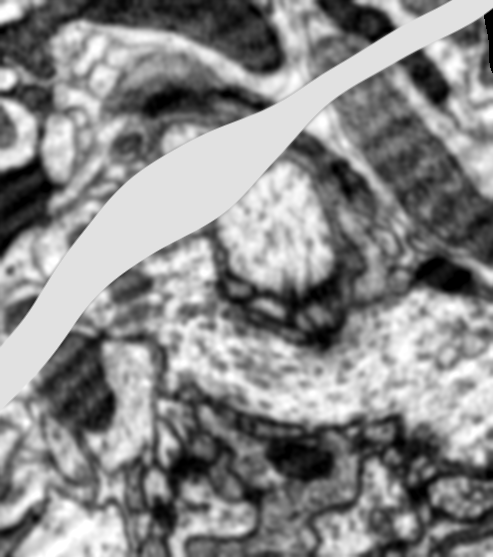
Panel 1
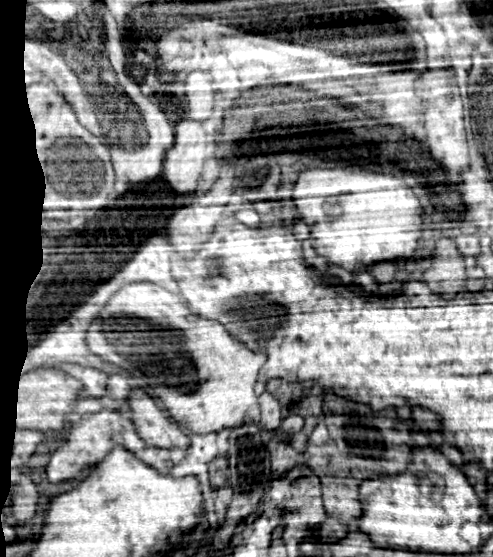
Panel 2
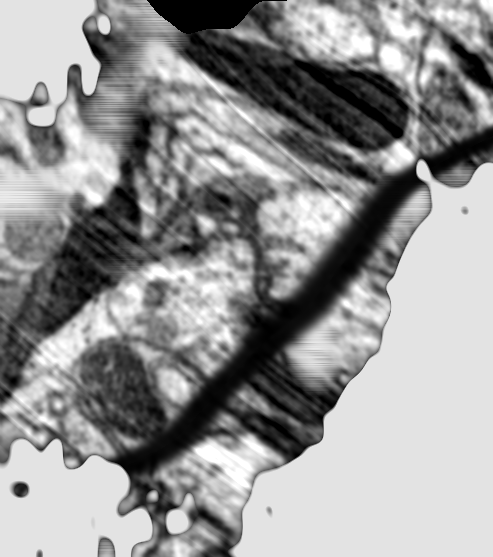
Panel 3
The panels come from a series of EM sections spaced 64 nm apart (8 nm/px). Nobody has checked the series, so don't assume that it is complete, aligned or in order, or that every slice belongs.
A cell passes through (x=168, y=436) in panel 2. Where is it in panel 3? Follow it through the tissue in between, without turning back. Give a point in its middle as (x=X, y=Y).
(x=91, y=442)

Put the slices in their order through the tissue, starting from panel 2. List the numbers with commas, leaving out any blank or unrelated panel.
2, 1, 3

